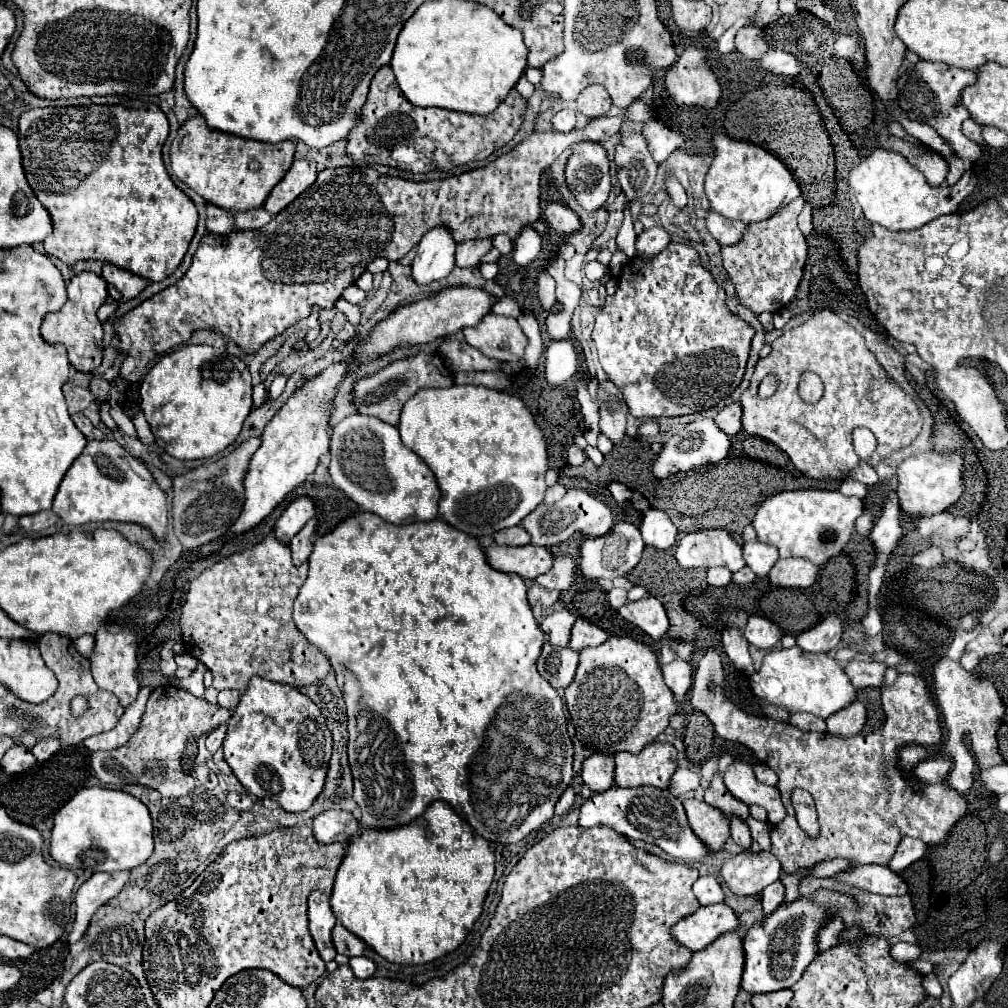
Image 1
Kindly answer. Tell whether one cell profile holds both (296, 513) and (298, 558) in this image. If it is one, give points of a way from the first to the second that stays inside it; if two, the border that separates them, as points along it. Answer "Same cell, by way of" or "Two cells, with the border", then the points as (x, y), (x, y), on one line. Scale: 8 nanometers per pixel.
Two cells, with the border (290, 544), (294, 535), (297, 535), (298, 531), (301, 531), (302, 527), (305, 527), (306, 523), (309, 523), (310, 519), (313, 519), (316, 515)

